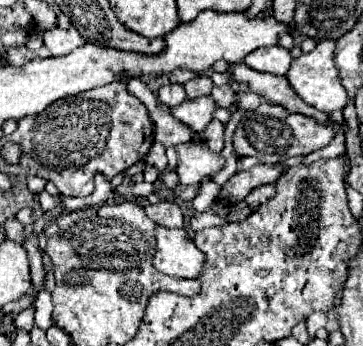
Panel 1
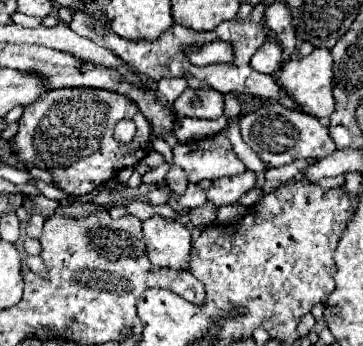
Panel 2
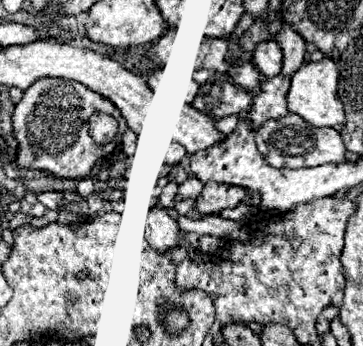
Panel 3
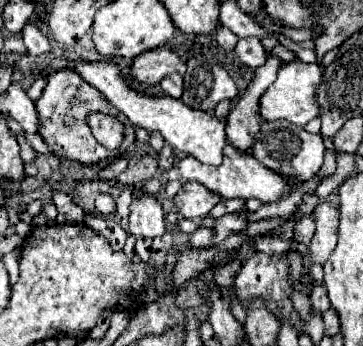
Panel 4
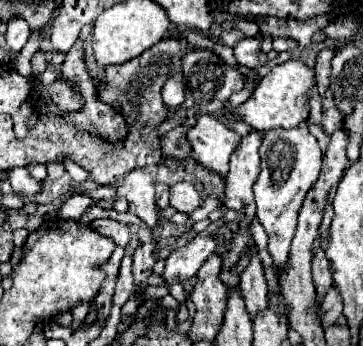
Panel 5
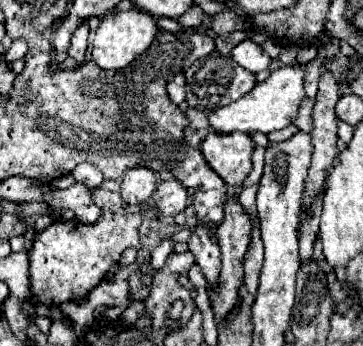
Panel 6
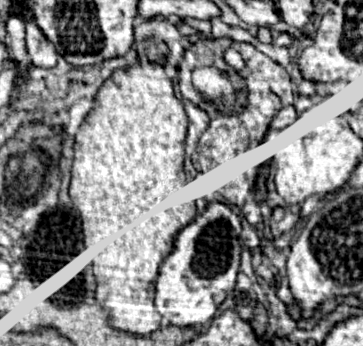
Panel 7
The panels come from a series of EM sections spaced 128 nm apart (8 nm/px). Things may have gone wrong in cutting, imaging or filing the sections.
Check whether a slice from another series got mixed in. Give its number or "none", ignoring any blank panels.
7

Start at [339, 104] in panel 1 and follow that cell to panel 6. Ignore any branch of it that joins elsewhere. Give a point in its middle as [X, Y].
[274, 104]

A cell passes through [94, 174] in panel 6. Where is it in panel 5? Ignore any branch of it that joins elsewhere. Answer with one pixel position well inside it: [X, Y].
[78, 174]

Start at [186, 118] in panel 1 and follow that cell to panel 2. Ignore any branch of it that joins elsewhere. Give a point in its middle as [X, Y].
[197, 104]

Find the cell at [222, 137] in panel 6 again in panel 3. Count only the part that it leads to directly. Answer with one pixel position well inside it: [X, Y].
[14, 67]

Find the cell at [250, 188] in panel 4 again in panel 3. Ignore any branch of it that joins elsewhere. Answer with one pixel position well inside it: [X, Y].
[233, 161]

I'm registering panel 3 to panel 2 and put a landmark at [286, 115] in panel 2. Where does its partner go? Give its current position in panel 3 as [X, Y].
[303, 120]

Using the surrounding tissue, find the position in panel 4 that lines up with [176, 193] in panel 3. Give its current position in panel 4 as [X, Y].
[169, 191]

